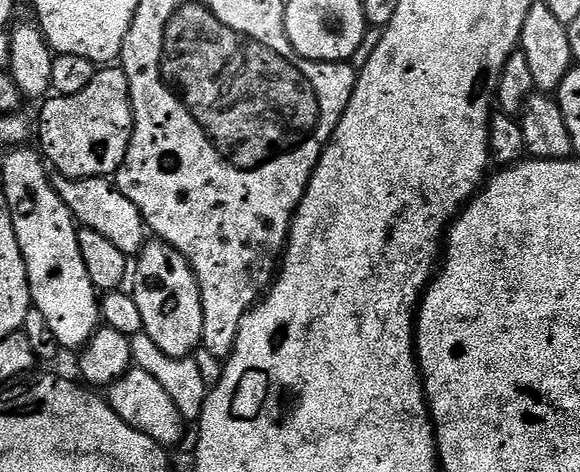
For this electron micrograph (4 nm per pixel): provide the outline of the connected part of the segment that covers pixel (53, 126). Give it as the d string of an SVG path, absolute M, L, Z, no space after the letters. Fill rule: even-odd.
M101 67L86 90L69 96L53 95L45 99L39 108L39 147L51 167L60 171L61 177L69 180L115 177L126 158L132 137L132 99L123 68Z

